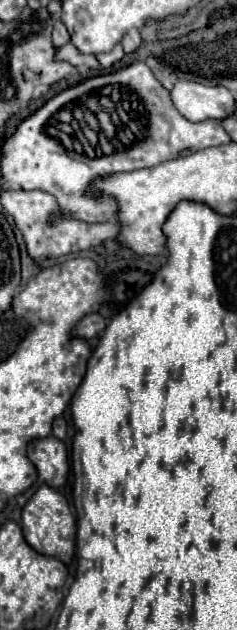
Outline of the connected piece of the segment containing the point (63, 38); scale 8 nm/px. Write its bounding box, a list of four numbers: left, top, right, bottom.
[53,21,69,47]

